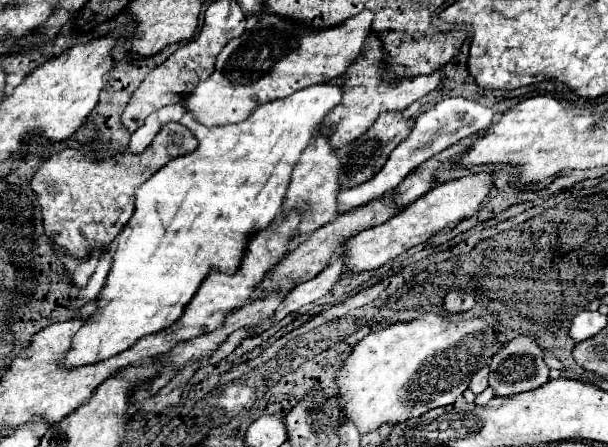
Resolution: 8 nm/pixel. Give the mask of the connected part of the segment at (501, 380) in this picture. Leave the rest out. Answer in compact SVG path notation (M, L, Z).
M517 336L511 344L499 350L493 356L489 368L491 368L489 386L495 390L497 396L513 396L519 392L527 392L543 386L549 380L549 366L543 362L543 350L537 346L535 340L527 336Z

